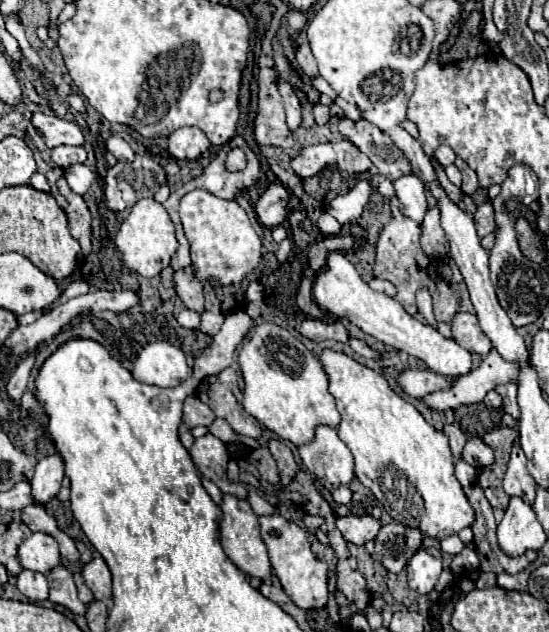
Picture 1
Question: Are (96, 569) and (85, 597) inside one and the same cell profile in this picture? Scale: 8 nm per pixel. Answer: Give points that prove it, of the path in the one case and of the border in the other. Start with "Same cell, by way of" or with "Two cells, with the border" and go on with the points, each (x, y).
Two cells, with the border (81, 573), (82, 577), (84, 578), (84, 581), (86, 582), (86, 585), (90, 588), (90, 591), (92, 591), (93, 593), (93, 600)

